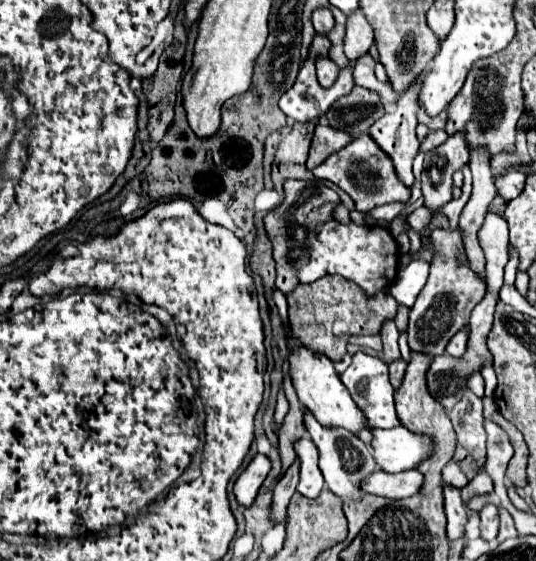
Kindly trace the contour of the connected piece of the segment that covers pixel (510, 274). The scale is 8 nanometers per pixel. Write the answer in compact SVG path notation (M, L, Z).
M509 245L509 261L507 261L507 265L505 265L505 281L507 281L507 283L511 283L511 285L515 283L517 265L519 265L517 251L515 251L515 249L511 249L511 245Z

